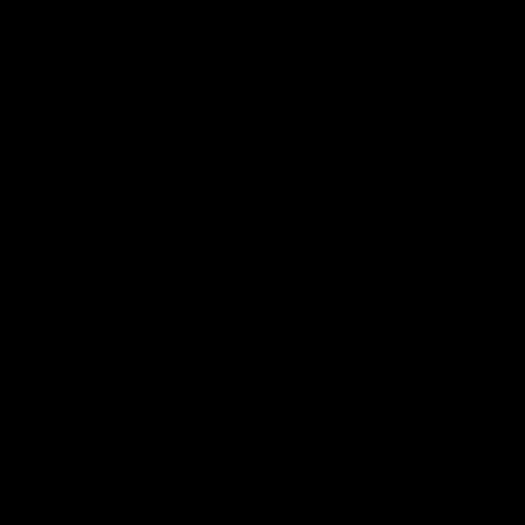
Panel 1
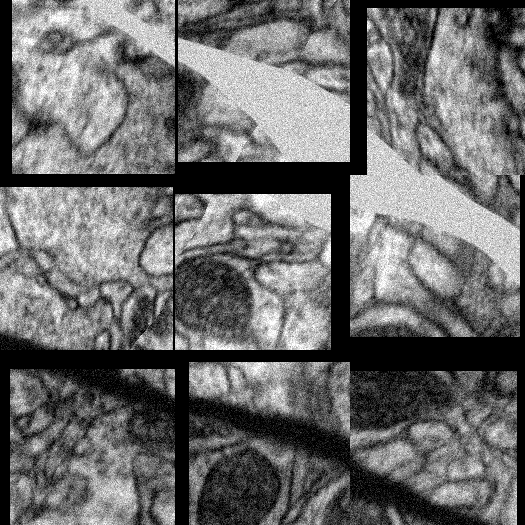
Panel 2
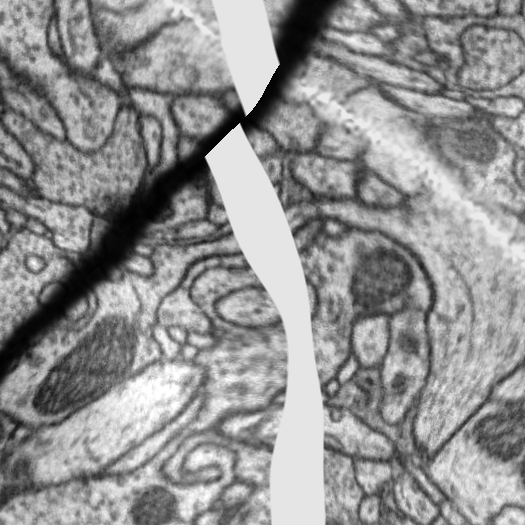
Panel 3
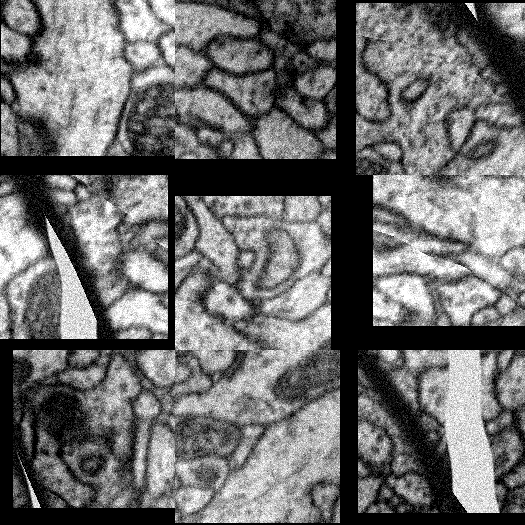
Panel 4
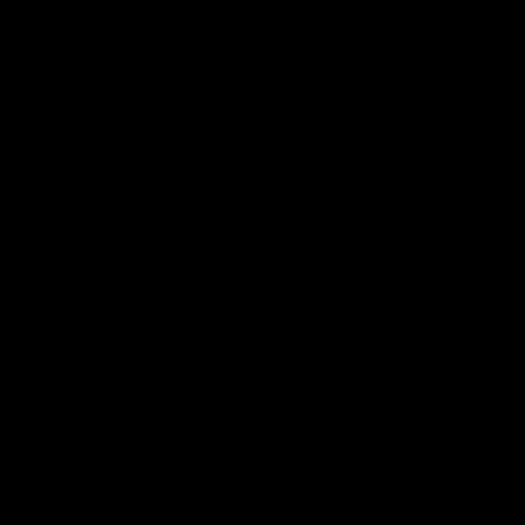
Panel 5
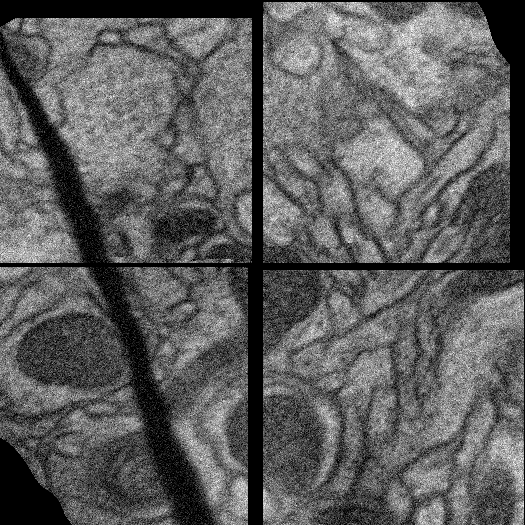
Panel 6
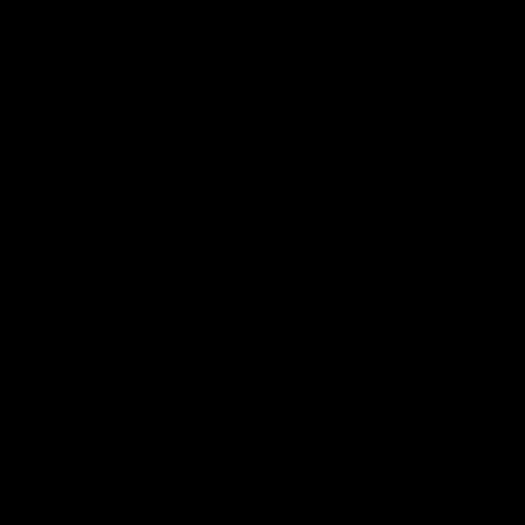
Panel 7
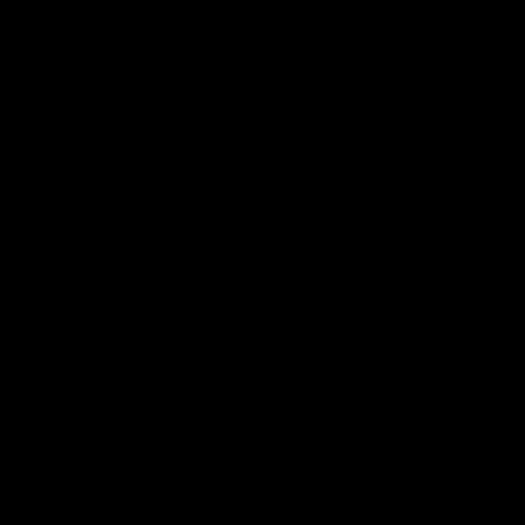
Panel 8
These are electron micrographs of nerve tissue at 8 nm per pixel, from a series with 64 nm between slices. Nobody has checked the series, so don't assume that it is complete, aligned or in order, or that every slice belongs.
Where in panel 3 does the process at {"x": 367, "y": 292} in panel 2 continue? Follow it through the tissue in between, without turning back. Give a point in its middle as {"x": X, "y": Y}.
{"x": 404, "y": 372}

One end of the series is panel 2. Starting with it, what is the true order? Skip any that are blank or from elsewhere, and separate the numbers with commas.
2, 6, 4, 3

